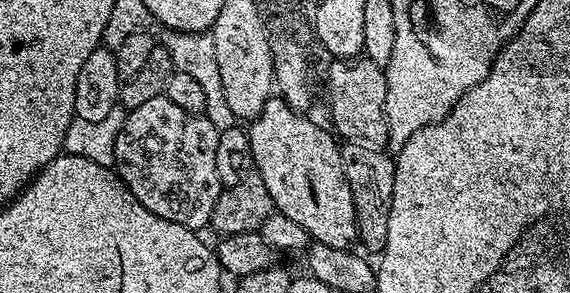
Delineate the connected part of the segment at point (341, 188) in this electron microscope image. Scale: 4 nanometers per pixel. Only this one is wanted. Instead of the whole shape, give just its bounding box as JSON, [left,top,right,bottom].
[247,95,358,249]

